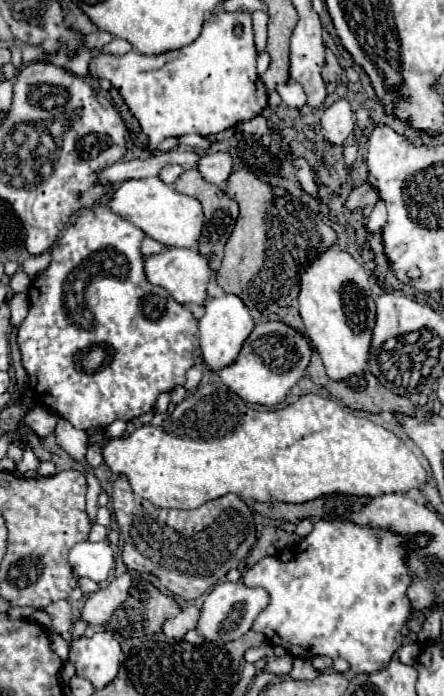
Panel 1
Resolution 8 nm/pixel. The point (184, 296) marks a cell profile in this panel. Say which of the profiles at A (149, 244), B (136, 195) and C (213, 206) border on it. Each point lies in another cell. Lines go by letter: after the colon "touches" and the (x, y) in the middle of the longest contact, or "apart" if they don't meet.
A: touches (157, 254)
B: touches (182, 247)
C: touches (206, 257)

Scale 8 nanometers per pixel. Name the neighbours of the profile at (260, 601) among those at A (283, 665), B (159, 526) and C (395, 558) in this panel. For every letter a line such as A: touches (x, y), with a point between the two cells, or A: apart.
A: apart
B: touches (212, 587)
C: touches (267, 605)

